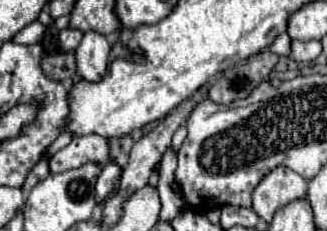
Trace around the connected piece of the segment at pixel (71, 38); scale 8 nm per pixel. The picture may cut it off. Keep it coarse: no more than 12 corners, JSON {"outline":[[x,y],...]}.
{"outline":[[74,28],[58,32],[60,48],[76,50],[82,32]]}

